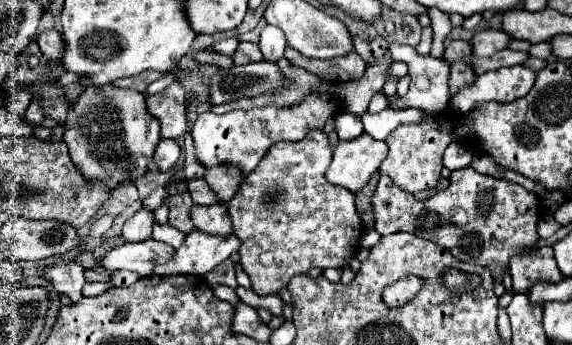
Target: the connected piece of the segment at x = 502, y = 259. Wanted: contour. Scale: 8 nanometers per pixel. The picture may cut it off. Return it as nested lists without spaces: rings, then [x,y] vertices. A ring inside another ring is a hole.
[[[471,167],[453,171],[451,185],[445,191],[437,191],[433,197],[429,197],[429,201],[417,201],[411,193],[397,189],[397,185],[393,185],[393,181],[389,181],[389,177],[379,175],[379,183],[373,193],[371,205],[373,205],[373,215],[375,215],[375,231],[379,235],[391,235],[391,233],[399,233],[399,231],[413,233],[421,239],[433,241],[439,247],[447,249],[459,261],[481,265],[481,267],[489,265],[497,273],[495,279],[501,279],[501,273],[505,273],[509,269],[509,257],[531,251],[529,247],[533,247],[539,239],[539,235],[537,235],[537,219],[539,219],[537,197],[533,193],[525,191],[517,183],[481,175]]]

